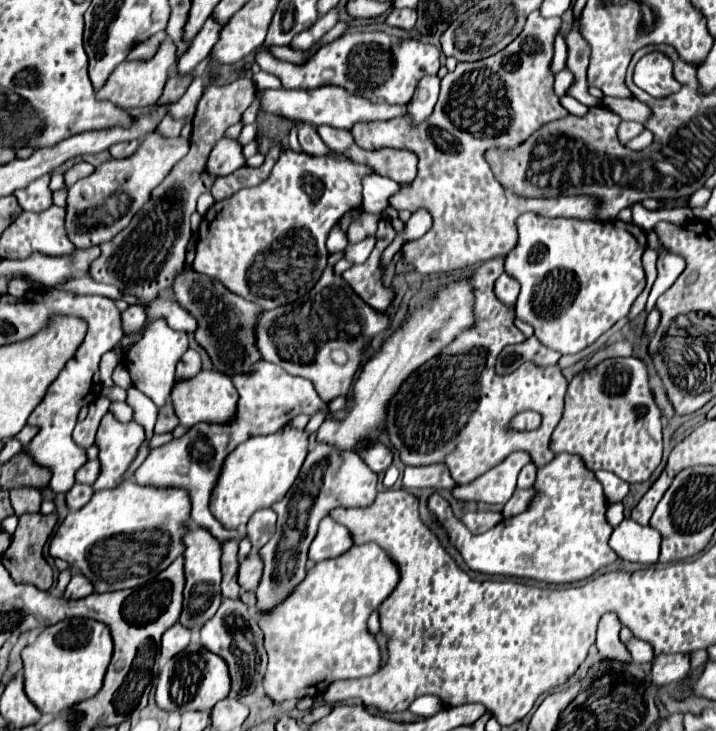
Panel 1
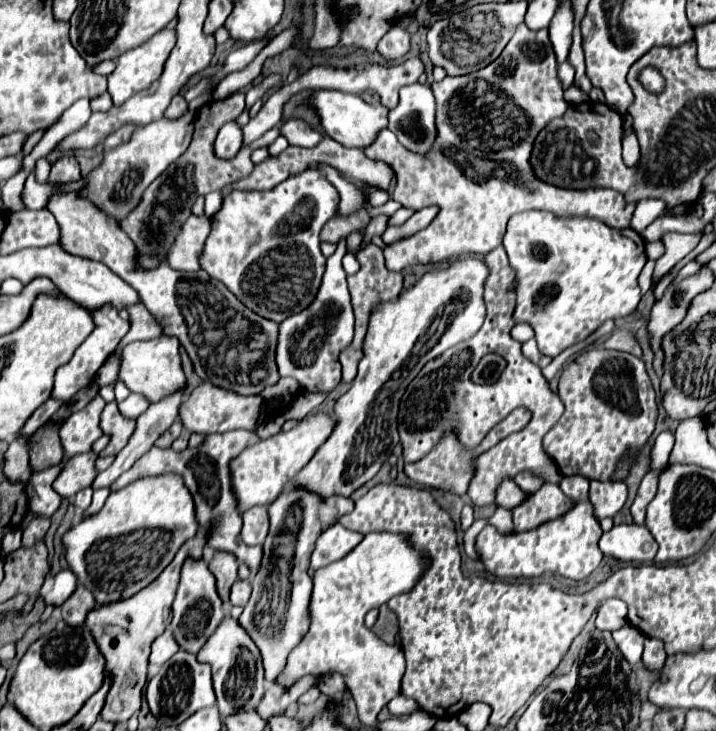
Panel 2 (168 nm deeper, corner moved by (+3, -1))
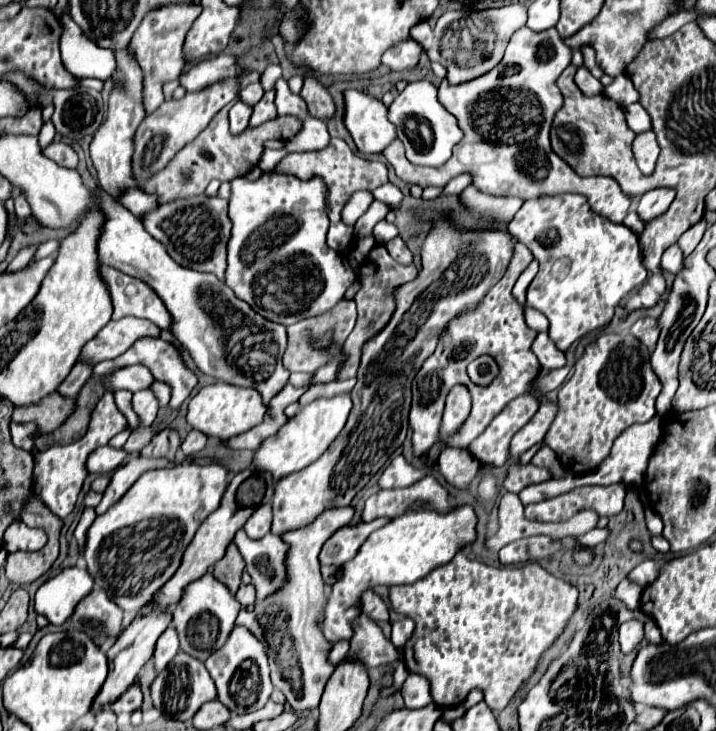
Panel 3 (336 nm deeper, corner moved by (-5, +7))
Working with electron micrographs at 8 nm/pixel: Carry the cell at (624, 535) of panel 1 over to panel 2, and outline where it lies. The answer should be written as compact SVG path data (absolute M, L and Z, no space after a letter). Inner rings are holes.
M616 525L600 537L598 547L614 559L644 563L652 563L658 551L654 537L644 525Z

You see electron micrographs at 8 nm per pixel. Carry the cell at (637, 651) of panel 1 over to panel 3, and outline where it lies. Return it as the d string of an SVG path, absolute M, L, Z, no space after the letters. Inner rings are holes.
M638 619L626 621L620 625L620 645L622 653L632 653L644 643L644 623Z

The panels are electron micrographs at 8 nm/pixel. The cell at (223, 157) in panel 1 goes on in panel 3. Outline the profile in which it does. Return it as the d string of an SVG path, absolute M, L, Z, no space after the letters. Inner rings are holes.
M238 101L238 103L230 109L230 133L232 133L232 135L240 135L240 133L248 127L250 115L252 115L252 107L248 107L246 103Z

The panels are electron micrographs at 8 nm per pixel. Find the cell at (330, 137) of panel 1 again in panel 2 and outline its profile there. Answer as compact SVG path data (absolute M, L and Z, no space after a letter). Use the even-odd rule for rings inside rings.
M302 119L282 121L280 135L284 135L288 139L288 145L294 147L316 147L322 141L322 135Z

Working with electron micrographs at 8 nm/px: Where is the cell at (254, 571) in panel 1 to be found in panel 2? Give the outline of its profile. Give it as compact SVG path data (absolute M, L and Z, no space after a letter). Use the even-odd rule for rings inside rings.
M236 581L236 583L232 585L230 603L232 603L232 605L240 605L240 607L244 607L244 605L248 603L250 591L252 591L252 587L250 587L250 581Z

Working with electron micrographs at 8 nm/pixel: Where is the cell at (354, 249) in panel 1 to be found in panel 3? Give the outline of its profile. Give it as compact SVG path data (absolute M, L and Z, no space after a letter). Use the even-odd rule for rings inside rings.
M386 183L386 185L378 187L372 195L374 195L374 199L384 201L392 211L394 211L394 209L398 209L398 207L400 207L400 203L402 203L402 199L404 199L404 195L400 193L400 189L398 189L396 185L392 185L392 183Z

